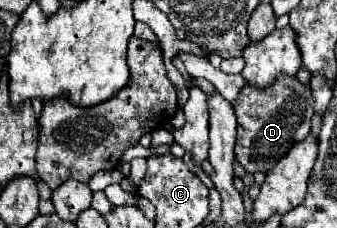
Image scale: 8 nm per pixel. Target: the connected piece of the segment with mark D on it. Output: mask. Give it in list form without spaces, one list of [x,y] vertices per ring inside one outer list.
[[[296,77],[276,81],[268,93],[260,93],[260,89],[246,85],[234,103],[234,111],[238,117],[236,159],[250,173],[268,173],[296,143],[304,141],[310,135],[310,119],[314,115],[310,89],[298,83]]]

